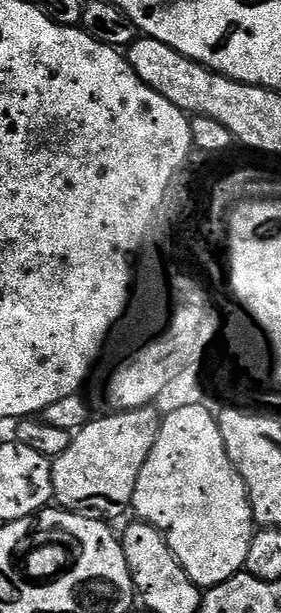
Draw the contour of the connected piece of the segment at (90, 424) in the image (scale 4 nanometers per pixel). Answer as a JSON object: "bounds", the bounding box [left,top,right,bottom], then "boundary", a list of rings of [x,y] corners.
{"bounds":[52,407,160,519],"boundary":[[[147,407],[132,409],[126,412],[115,412],[110,417],[102,417],[99,421],[90,419],[85,426],[73,434],[68,451],[64,455],[53,458],[52,487],[54,501],[63,509],[72,513],[84,513],[99,519],[122,517],[133,506],[136,479],[152,451],[158,438],[160,413],[157,408]]]}

